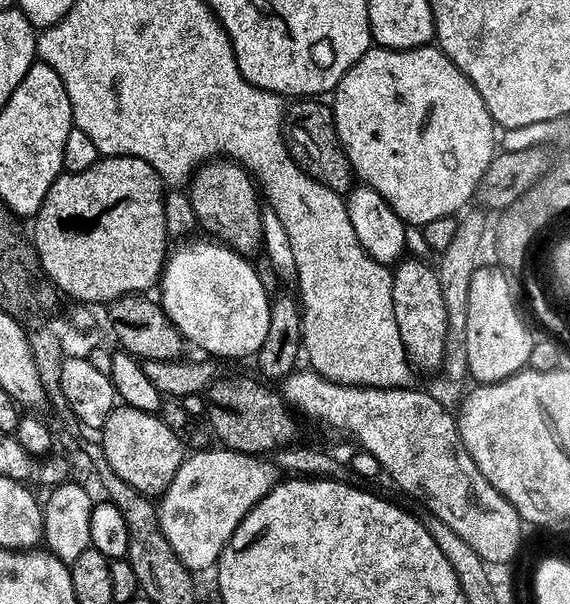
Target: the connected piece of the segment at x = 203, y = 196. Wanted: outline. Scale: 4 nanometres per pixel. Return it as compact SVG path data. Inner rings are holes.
M216 158L213 164L197 171L191 177L192 192L190 199L196 212L196 219L202 225L212 223L239 251L248 252L250 248L263 241L263 218L261 216L262 196L256 193L256 184L252 181L253 173L243 163L232 158Z

